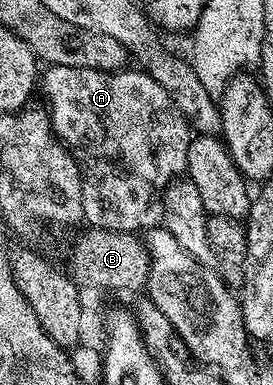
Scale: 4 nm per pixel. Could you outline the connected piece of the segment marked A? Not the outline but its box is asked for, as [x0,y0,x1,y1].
[40,65,192,234]

